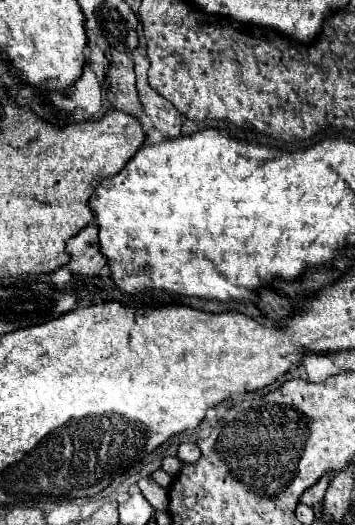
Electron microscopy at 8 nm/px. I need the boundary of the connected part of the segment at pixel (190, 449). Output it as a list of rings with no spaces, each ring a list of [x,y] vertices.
[[[186,442],[178,450],[178,458],[182,458],[182,462],[186,462],[186,464],[196,462],[200,458],[200,448],[196,444],[192,444],[192,442]]]

